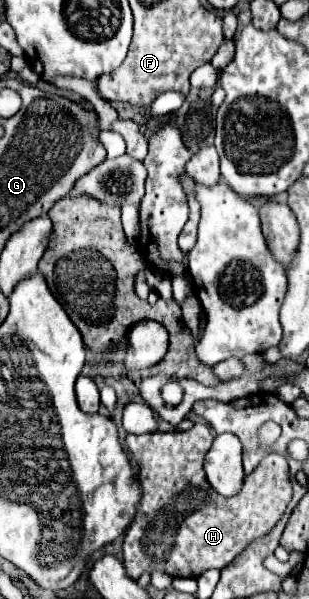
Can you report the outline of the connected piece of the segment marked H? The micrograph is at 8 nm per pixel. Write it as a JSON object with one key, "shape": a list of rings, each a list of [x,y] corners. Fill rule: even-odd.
{"shape":[[[195,423],[191,431],[171,433],[147,433],[127,435],[125,445],[139,465],[139,485],[143,495],[137,503],[137,513],[123,541],[125,569],[131,579],[139,579],[143,573],[163,571],[171,577],[199,577],[207,569],[223,569],[229,565],[251,541],[267,535],[277,521],[283,517],[287,503],[291,501],[293,489],[289,483],[287,459],[275,453],[267,453],[259,467],[245,477],[243,489],[235,497],[221,497],[207,481],[203,459],[213,443],[213,433],[207,425]]]}

